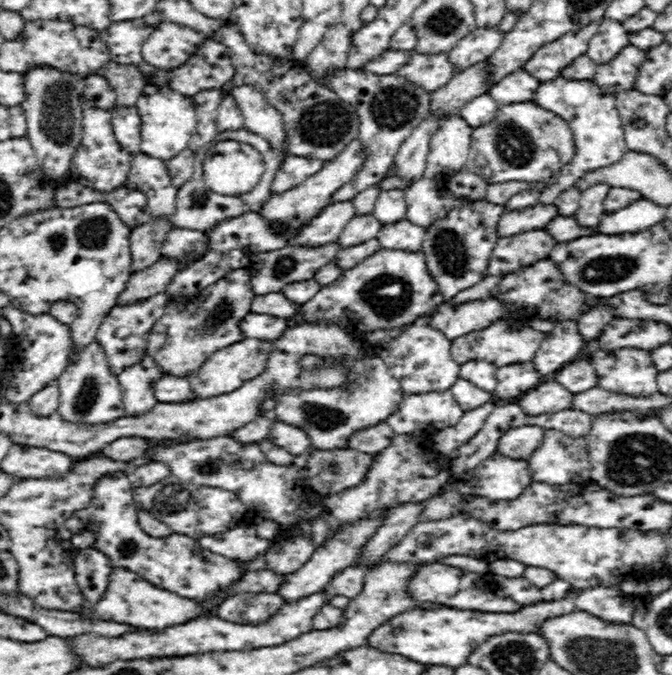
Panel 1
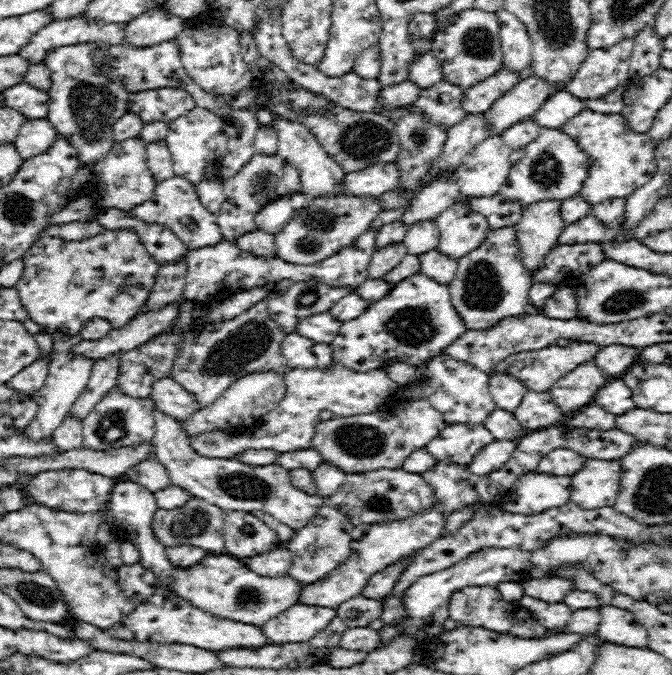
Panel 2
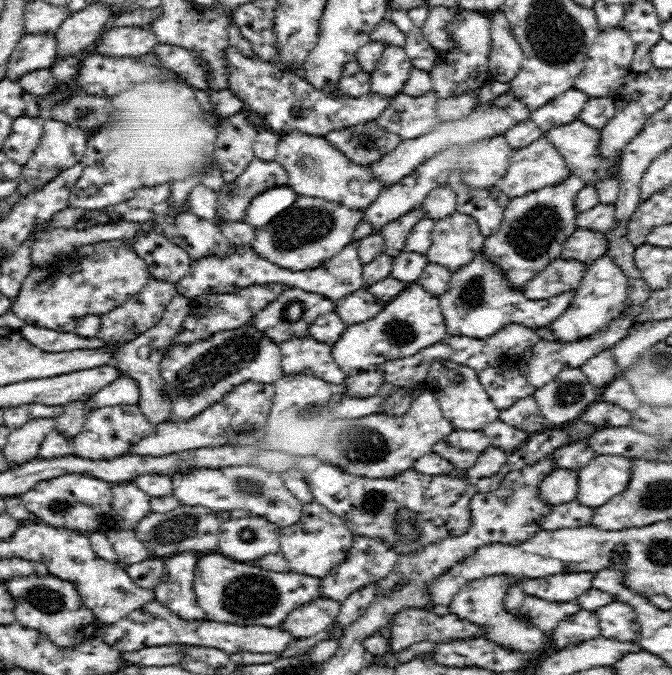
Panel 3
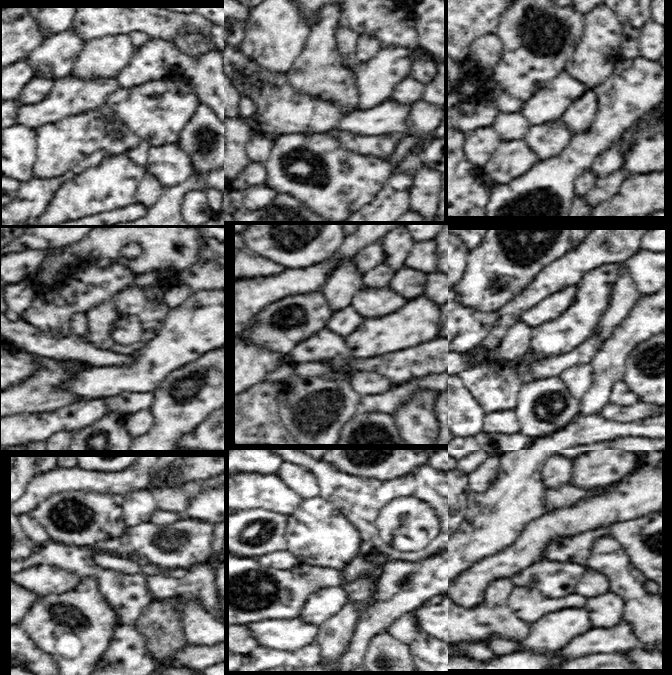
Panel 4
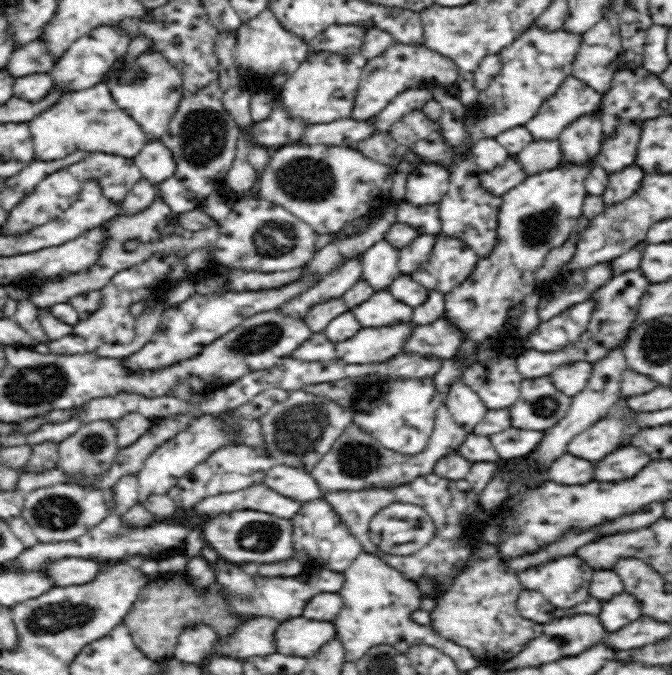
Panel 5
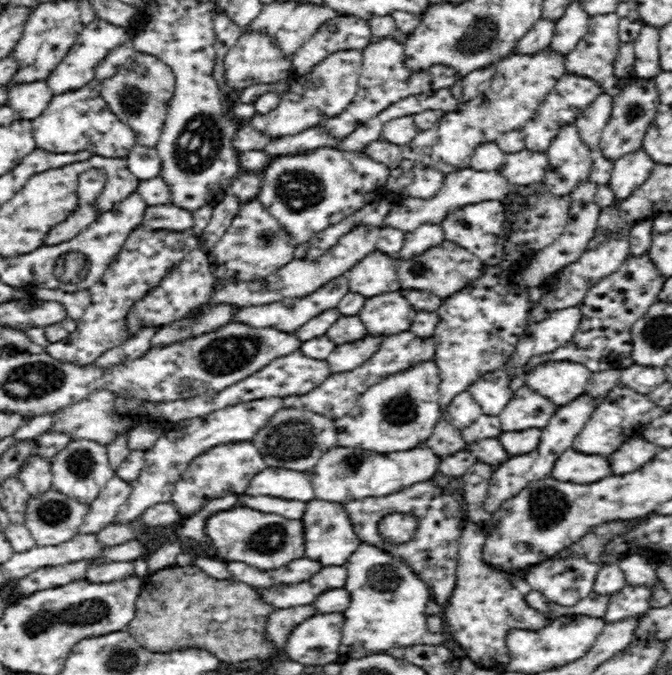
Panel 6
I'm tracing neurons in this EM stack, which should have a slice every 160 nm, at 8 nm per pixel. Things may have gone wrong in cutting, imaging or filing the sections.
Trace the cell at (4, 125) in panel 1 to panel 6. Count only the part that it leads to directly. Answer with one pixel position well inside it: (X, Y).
(1, 151)

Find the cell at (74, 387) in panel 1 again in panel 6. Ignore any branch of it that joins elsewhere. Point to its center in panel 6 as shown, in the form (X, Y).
(80, 472)

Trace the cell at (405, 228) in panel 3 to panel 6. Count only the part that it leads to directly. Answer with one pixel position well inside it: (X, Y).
(379, 273)

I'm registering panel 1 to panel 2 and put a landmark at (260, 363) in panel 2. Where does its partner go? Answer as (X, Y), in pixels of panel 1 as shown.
(226, 344)

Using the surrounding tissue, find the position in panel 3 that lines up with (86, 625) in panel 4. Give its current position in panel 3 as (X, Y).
(75, 618)

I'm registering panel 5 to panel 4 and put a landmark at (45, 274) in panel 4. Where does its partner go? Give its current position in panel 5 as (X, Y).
(45, 271)

